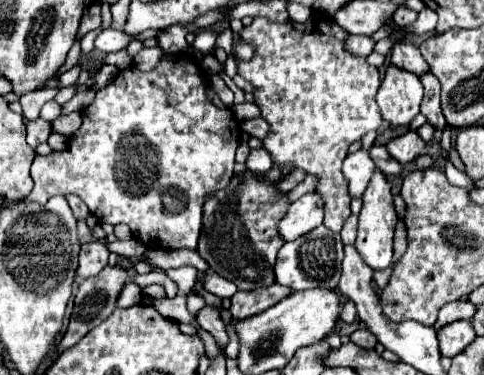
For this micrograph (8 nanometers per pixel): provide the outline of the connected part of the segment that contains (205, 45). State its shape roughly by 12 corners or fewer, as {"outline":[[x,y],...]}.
{"outline":[[216,29],[196,33],[192,47],[208,53],[218,37]]}

